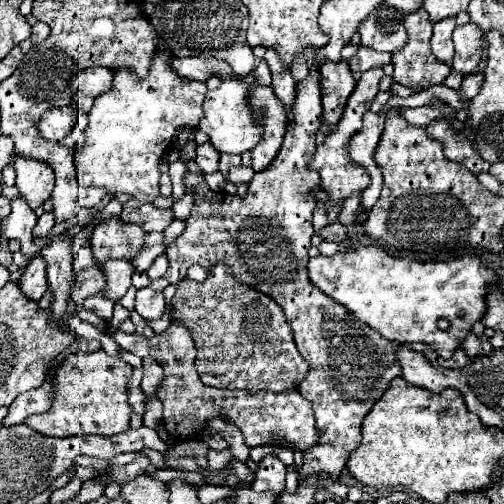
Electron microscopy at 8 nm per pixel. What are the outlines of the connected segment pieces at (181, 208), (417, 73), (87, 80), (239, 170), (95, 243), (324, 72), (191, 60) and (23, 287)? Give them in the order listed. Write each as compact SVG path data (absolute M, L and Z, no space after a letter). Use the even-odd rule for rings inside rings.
M184 193L178 201L174 201L174 205L170 207L170 211L174 213L174 219L176 219L176 221L186 221L186 219L190 217L192 205L194 205L192 193Z
M418 9L404 19L404 27L408 31L408 43L404 49L398 49L392 53L392 65L394 65L394 79L408 87L430 87L436 81L444 81L450 75L450 67L444 63L438 63L436 57L430 51L430 35L432 35L432 23L428 19L428 13L424 9Z
M92 67L92 69L86 69L86 71L80 71L72 86L79 86L78 92L83 95L90 95L90 97L100 97L104 93L108 93L112 89L112 79L114 79L114 73L106 67Z
M232 167L228 173L228 181L232 181L234 185L242 185L242 183L250 183L254 177L254 169L252 167Z
M120 217L104 219L94 227L90 247L96 261L106 261L108 257L116 259L132 259L142 243L144 243L144 231L138 225L130 225L120 221Z
M324 61L320 65L320 87L322 87L322 125L336 127L356 81L346 61Z
M188 57L188 59L172 59L170 67L184 77L186 81L204 81L210 75L230 75L232 67L222 61L222 59L198 59L198 57Z
M38 255L36 259L32 259L32 261L24 267L22 277L18 279L18 287L20 287L20 291L24 293L26 299L38 301L38 299L46 293L48 285L46 285L44 269L46 269L46 267L44 267L44 259L42 259L40 255Z

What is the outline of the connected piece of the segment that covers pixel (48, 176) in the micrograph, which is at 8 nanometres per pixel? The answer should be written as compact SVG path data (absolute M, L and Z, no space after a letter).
M14 161L16 187L26 197L30 209L38 209L52 193L52 169L40 165L40 161Z

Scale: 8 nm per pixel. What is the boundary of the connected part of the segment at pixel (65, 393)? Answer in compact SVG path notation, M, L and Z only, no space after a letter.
M98 349L92 353L70 353L60 363L54 379L56 395L46 413L28 417L26 425L42 435L116 435L128 429L132 407L128 403L128 381L134 367L118 357L110 357Z

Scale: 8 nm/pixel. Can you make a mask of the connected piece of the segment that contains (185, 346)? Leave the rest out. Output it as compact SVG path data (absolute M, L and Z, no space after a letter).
M170 303L166 305L166 313L170 315L170 325L166 331L156 333L150 339L144 335L138 335L138 333L126 335L124 331L116 331L114 341L122 349L126 349L138 357L156 359L164 367L166 377L164 377L164 385L160 387L160 401L164 405L162 423L164 423L168 437L174 443L188 441L188 439L200 439L212 419L222 419L222 421L234 423L242 431L248 447L270 445L274 441L280 441L280 443L288 443L300 451L306 451L318 443L316 429L314 429L312 405L296 389L288 389L282 393L276 393L276 391L250 393L248 389L214 389L214 387L204 385L194 369L196 349L194 349L190 331L184 329L182 321L174 319L174 309Z

